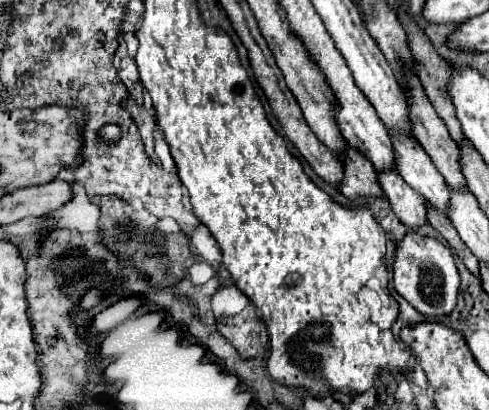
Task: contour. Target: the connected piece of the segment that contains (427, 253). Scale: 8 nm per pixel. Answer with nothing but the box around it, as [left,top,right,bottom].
[393,229,459,319]

